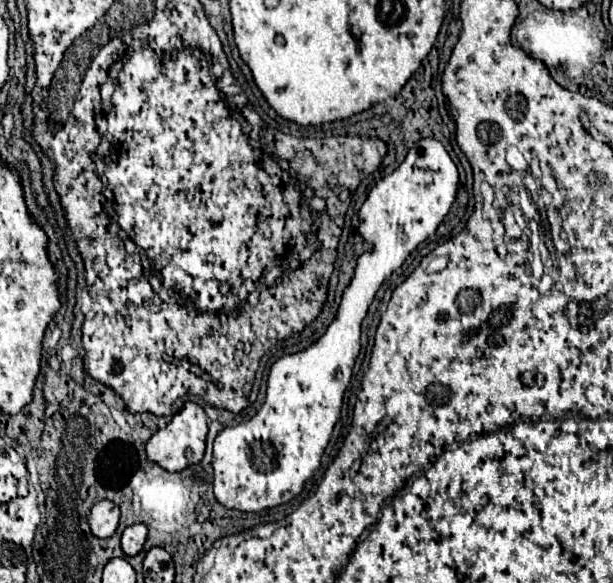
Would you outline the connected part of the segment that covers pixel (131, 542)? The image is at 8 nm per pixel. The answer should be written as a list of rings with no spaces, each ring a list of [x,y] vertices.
[[[131,524],[125,528],[123,536],[121,536],[121,548],[127,556],[135,556],[137,552],[141,552],[143,544],[147,538],[147,528],[145,524]]]

